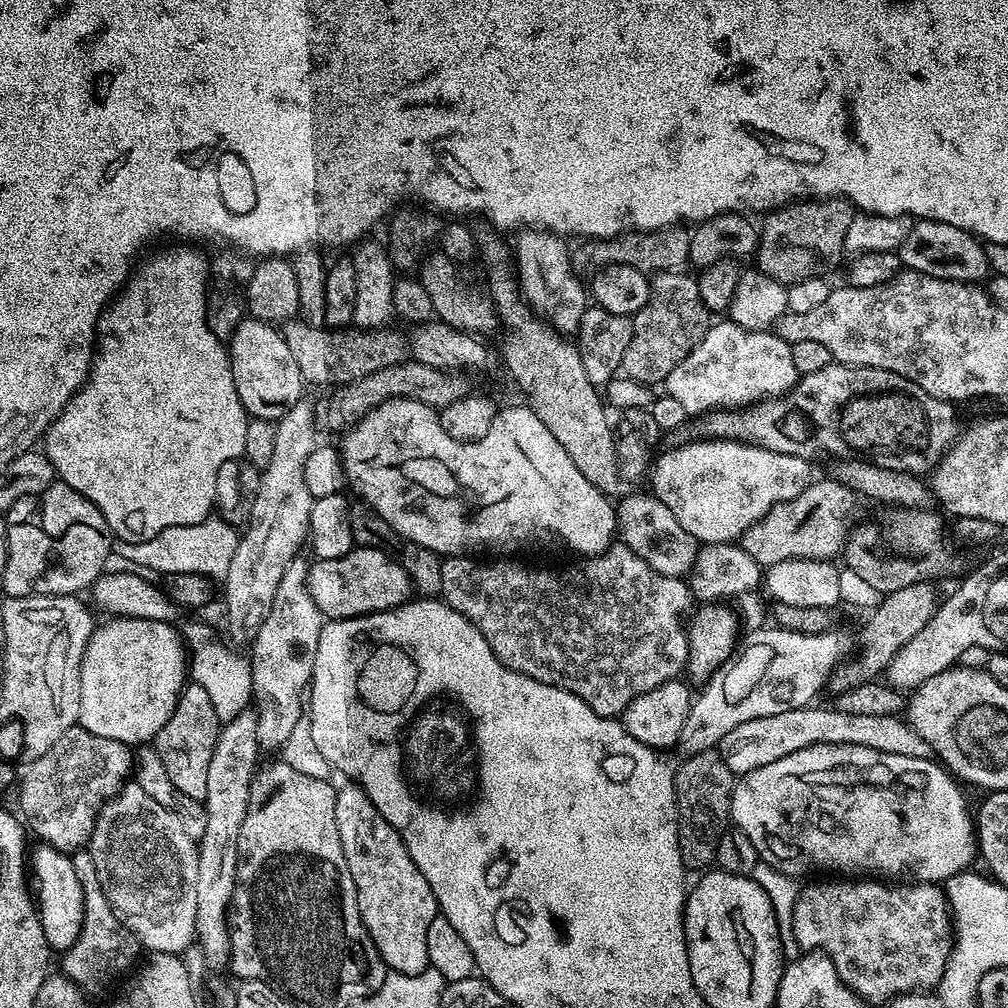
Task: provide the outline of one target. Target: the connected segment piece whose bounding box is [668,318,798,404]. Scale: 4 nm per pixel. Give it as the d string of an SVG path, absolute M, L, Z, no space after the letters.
M721 320L721 324L713 323L709 327L702 342L694 346L694 350L690 350L690 354L686 354L686 358L682 358L682 362L678 362L668 376L724 376L724 400L746 400L750 404L792 391L798 379L792 345L777 336L775 331L755 332L738 326L733 320Z

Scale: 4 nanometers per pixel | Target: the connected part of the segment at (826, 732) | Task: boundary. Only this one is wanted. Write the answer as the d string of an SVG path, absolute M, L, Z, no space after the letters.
M838 706L816 707L786 710L782 714L756 718L735 726L719 742L720 757L733 774L742 777L762 766L770 766L770 762L778 762L778 758L786 758L786 754L794 754L794 750L815 744L853 744L870 750L882 750L886 754L906 754L906 758L923 760L933 755L932 747L899 715L846 714Z

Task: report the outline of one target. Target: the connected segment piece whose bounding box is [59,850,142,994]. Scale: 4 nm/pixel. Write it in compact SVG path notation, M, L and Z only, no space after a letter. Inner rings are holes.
M76 850L71 853L74 874L82 884L82 930L74 942L59 957L59 971L67 980L73 980L80 991L85 994L100 992L108 988L132 963L137 963L136 955L142 952L140 943L118 922L106 894L102 894L102 882L98 882L98 870L94 870L94 858L87 850ZM136 960L136 961L135 961Z

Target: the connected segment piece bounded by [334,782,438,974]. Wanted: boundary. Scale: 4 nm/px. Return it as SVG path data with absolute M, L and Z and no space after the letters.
M348 782L345 785L345 788L342 788L342 786L336 788L334 822L338 822L338 838L342 838L342 854L346 854L346 862L350 866L350 878L354 878L354 886L358 894L358 910L362 922L366 926L378 954L384 959L385 965L391 971L401 972L402 974L422 974L422 970L426 970L430 966L426 954L426 930L430 930L430 922L434 922L434 918L438 914L434 890L430 890L430 882L426 882L426 878L422 878L422 870L418 870L418 866L414 866L414 858L410 858L410 850L406 850L400 835L390 826L390 822L386 822L386 818L382 818L382 814L378 814L374 802L370 802L370 798L362 791L360 785L355 782Z

